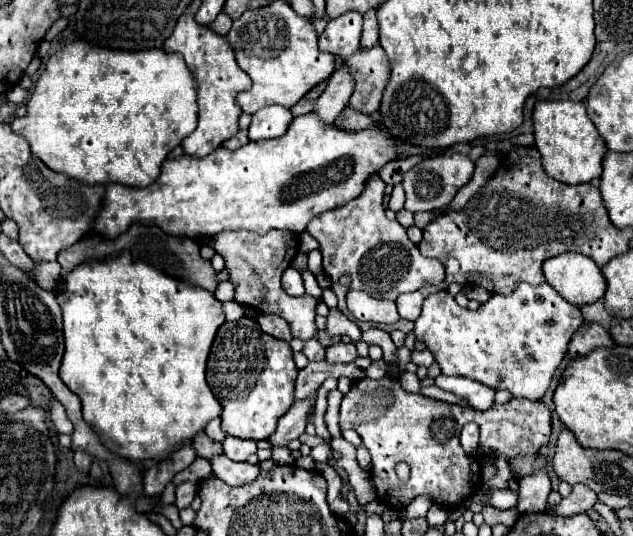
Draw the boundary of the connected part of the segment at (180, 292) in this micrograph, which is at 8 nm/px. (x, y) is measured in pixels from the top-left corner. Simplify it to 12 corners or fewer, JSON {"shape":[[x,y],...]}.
{"shape":[[128,253],[66,273],[60,379],[114,455],[222,405],[212,293]]}

